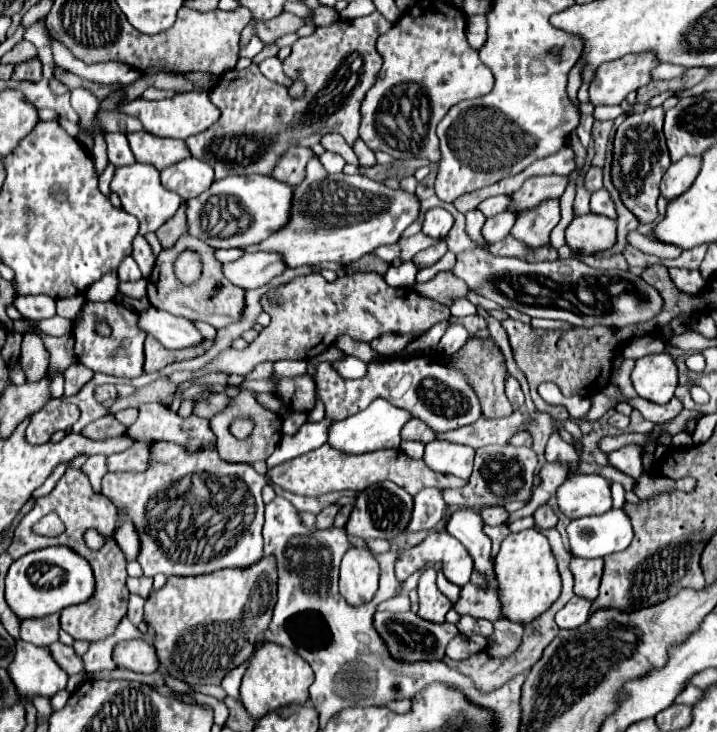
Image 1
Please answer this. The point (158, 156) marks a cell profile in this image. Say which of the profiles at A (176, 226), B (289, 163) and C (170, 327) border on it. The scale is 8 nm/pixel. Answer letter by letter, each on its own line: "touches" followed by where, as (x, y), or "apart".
A: apart
B: apart
C: apart

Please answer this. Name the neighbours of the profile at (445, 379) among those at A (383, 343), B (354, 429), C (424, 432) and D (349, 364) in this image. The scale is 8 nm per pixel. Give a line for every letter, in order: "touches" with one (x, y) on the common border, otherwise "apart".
A: touches (390, 356)
B: touches (374, 401)
C: touches (425, 423)
D: touches (344, 377)

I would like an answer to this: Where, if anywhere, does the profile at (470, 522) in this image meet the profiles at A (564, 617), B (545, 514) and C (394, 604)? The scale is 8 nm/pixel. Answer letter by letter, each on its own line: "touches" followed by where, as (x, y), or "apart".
A: apart
B: apart
C: apart

